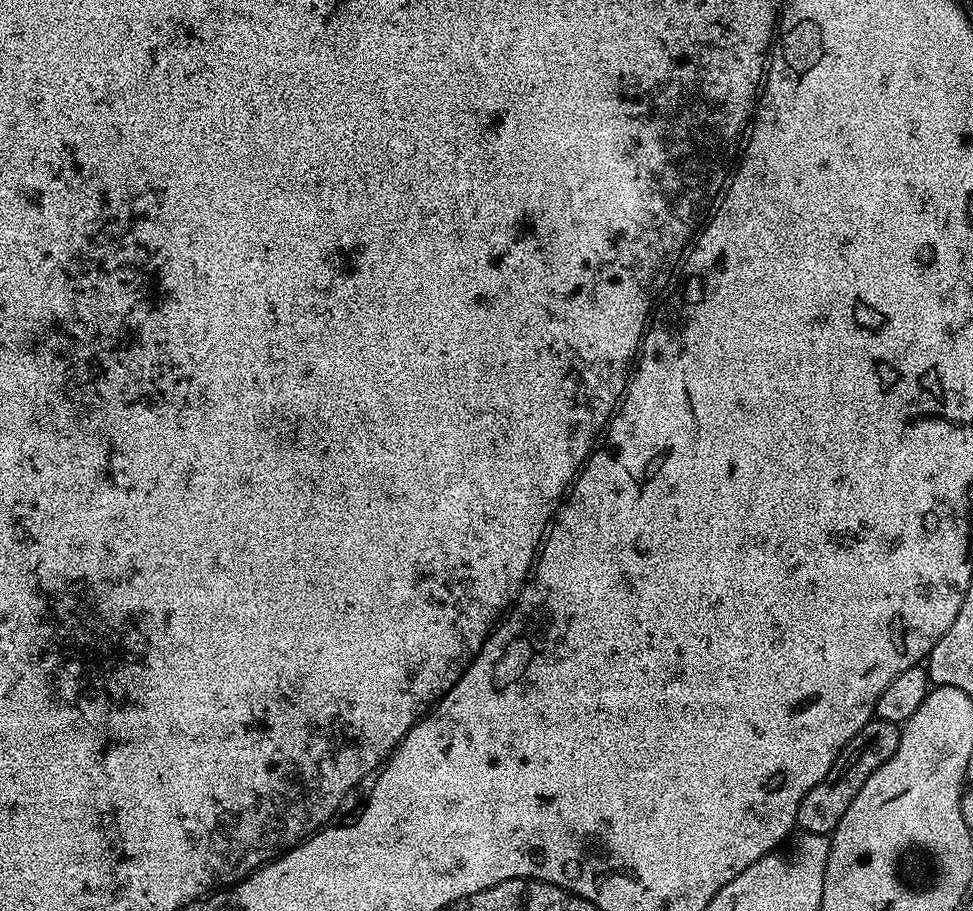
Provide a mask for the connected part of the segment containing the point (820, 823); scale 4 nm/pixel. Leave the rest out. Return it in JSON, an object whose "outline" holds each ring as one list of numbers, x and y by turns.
{"outline":[[875,718,869,720,866,726,862,726,862,730,858,730,858,734,854,734,854,738,850,738,850,742,840,751,834,766,830,766,826,778,818,782,818,786,814,786,814,790,810,790,806,798,802,798,796,815,797,825,804,832,823,836,828,836,835,830,838,822,842,822,842,814,850,810,850,802,858,798,858,790,862,790,866,778,870,778,870,774,874,774,878,766,894,758,894,750,898,750,900,741,900,729,901,725]]}

